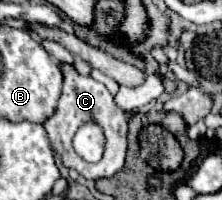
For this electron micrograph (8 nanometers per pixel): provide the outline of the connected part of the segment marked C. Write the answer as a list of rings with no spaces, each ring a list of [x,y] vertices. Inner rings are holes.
[[[60,62],[60,70],[62,70],[62,76],[64,76],[64,80],[62,80],[62,94],[58,98],[56,112],[44,122],[44,130],[48,134],[52,150],[60,156],[60,160],[62,160],[62,164],[66,168],[76,170],[84,178],[98,180],[98,178],[114,176],[124,166],[124,156],[126,156],[126,132],[128,132],[126,114],[116,106],[114,96],[106,90],[106,86],[100,84],[100,82],[96,82],[90,74],[88,76],[78,74],[78,70],[74,68],[74,64],[68,64],[68,62]],[[88,122],[98,124],[102,128],[102,132],[104,132],[104,138],[106,138],[104,156],[96,164],[90,164],[90,162],[82,160],[74,152],[74,146],[72,146],[72,138],[74,138],[76,130],[82,124],[88,124]]]

